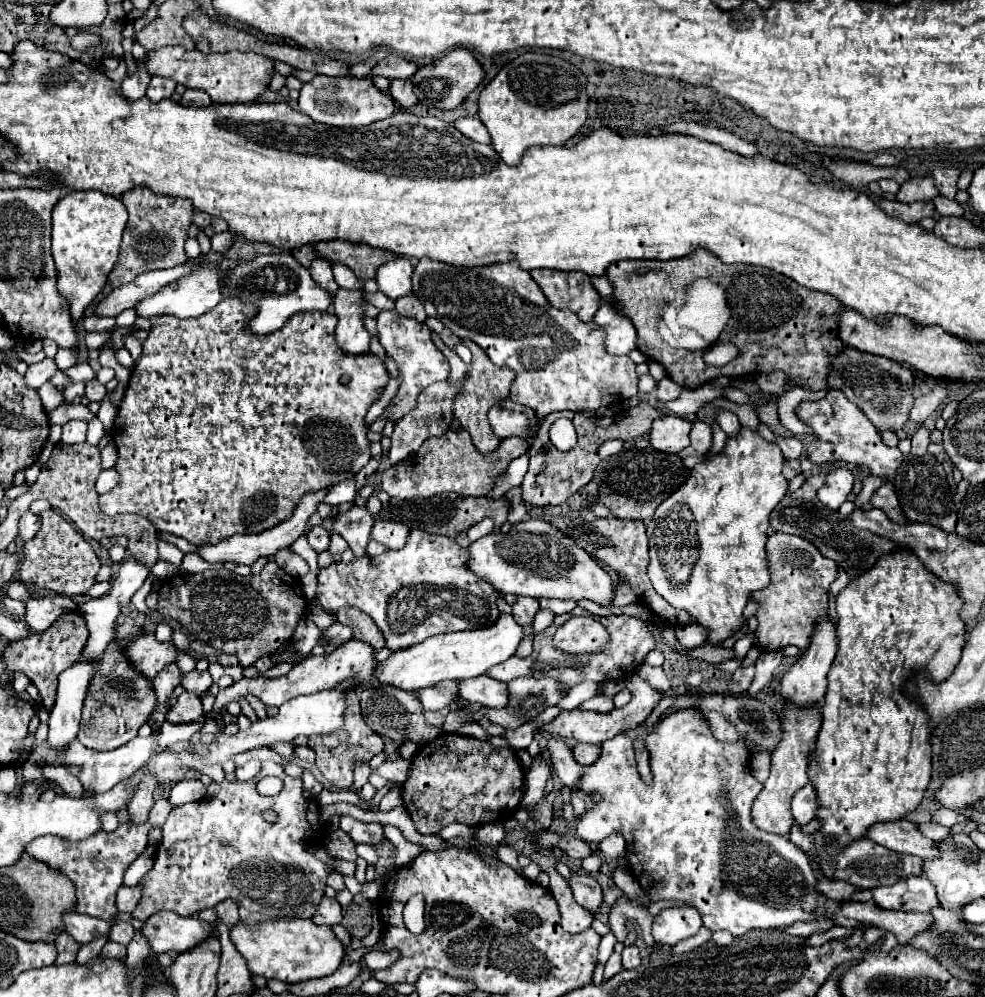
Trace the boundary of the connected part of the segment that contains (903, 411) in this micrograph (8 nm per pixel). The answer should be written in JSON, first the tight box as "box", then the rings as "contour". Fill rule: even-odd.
{"box":[826,348,916,430],"contour":[[[848,348],[832,356],[830,380],[826,380],[828,390],[838,388],[846,394],[848,400],[858,404],[862,412],[874,422],[878,428],[900,430],[908,422],[908,412],[914,404],[912,390],[916,386],[916,378],[912,370],[900,362],[894,362],[884,356],[874,356],[868,352],[860,352],[856,348]]]}

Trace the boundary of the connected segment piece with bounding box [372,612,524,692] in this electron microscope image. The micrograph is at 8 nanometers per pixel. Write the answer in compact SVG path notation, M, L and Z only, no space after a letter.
M502 612L498 620L486 628L430 636L408 650L394 652L386 662L378 664L378 682L372 686L392 684L396 688L414 692L418 688L434 686L442 680L476 678L480 674L486 674L492 666L514 656L522 640L524 640L524 628L512 618L512 614Z

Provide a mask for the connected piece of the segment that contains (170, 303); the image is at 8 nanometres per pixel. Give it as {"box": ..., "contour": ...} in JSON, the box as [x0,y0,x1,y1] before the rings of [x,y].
{"box":[136,270,224,318],"contour":[[[224,270],[214,272],[198,272],[198,276],[188,276],[188,280],[178,280],[178,284],[168,284],[154,296],[148,296],[146,300],[138,302],[136,316],[138,318],[152,318],[152,316],[174,316],[174,318],[194,318],[204,314],[206,310],[214,308],[222,296],[220,296],[220,282],[224,278]]]}

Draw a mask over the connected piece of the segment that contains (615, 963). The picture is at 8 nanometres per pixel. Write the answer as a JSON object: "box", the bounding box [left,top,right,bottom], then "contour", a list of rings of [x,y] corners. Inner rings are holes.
{"box":[604,952,620,980],"contour":[[[614,952],[610,958],[608,958],[608,962],[606,962],[606,968],[604,968],[604,978],[608,980],[608,978],[612,978],[614,974],[618,974],[620,972],[620,954],[618,952]]]}

